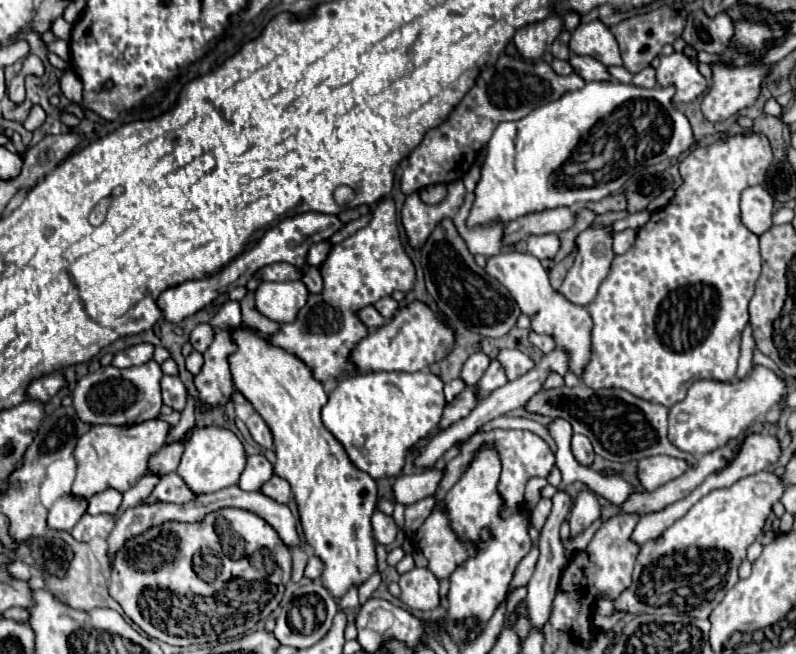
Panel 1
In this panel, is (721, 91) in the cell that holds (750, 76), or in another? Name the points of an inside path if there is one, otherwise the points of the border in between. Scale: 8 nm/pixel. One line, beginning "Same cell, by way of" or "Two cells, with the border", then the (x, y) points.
Same cell, by way of (742, 79)

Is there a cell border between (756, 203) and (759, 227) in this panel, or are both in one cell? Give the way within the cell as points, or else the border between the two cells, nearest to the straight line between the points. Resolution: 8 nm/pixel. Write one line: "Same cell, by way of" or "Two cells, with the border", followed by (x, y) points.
Same cell, by way of (755, 215)

